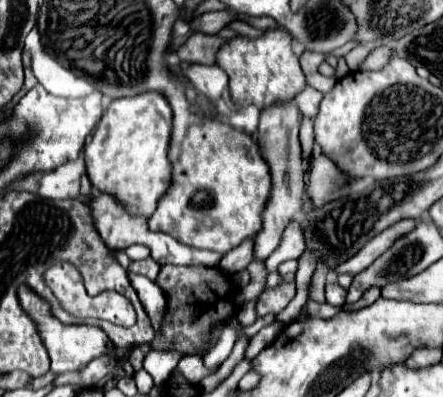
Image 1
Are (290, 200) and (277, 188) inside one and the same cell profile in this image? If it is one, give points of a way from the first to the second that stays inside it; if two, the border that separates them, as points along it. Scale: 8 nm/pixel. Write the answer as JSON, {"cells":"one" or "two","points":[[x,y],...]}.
{"cells":"one","points":[[282,196]]}

